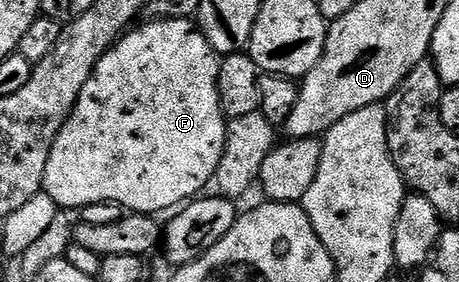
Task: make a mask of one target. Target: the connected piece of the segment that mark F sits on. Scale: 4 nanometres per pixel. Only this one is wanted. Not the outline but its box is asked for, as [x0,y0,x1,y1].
[42,19,228,216]

